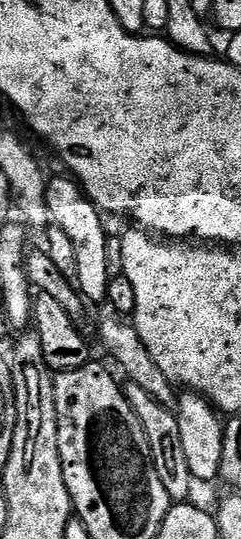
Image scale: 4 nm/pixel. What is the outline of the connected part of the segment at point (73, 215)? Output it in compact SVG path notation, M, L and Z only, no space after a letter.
M70 175L55 178L52 176L48 180L47 205L51 216L50 224L55 229L59 228L71 244L71 253L75 256L74 284L88 302L106 302L112 277L109 275L108 237L102 227L100 210L87 198L82 184Z

